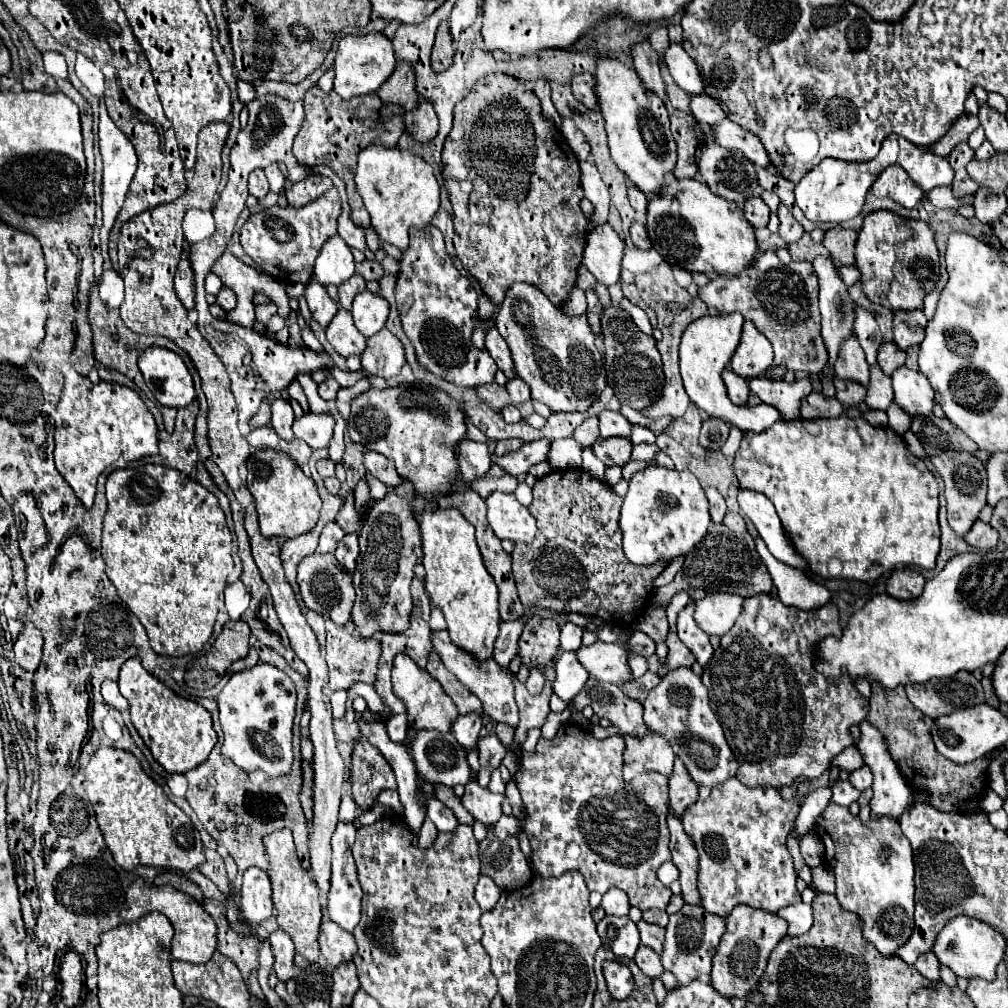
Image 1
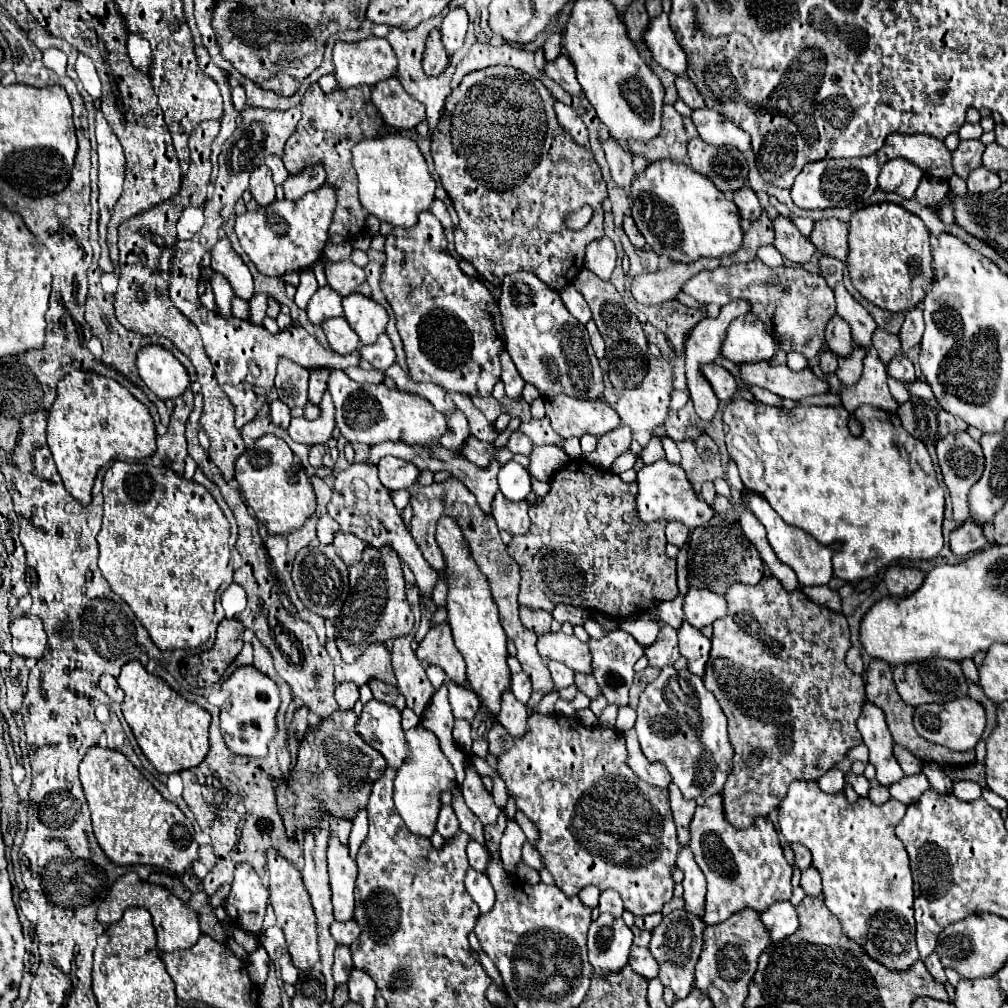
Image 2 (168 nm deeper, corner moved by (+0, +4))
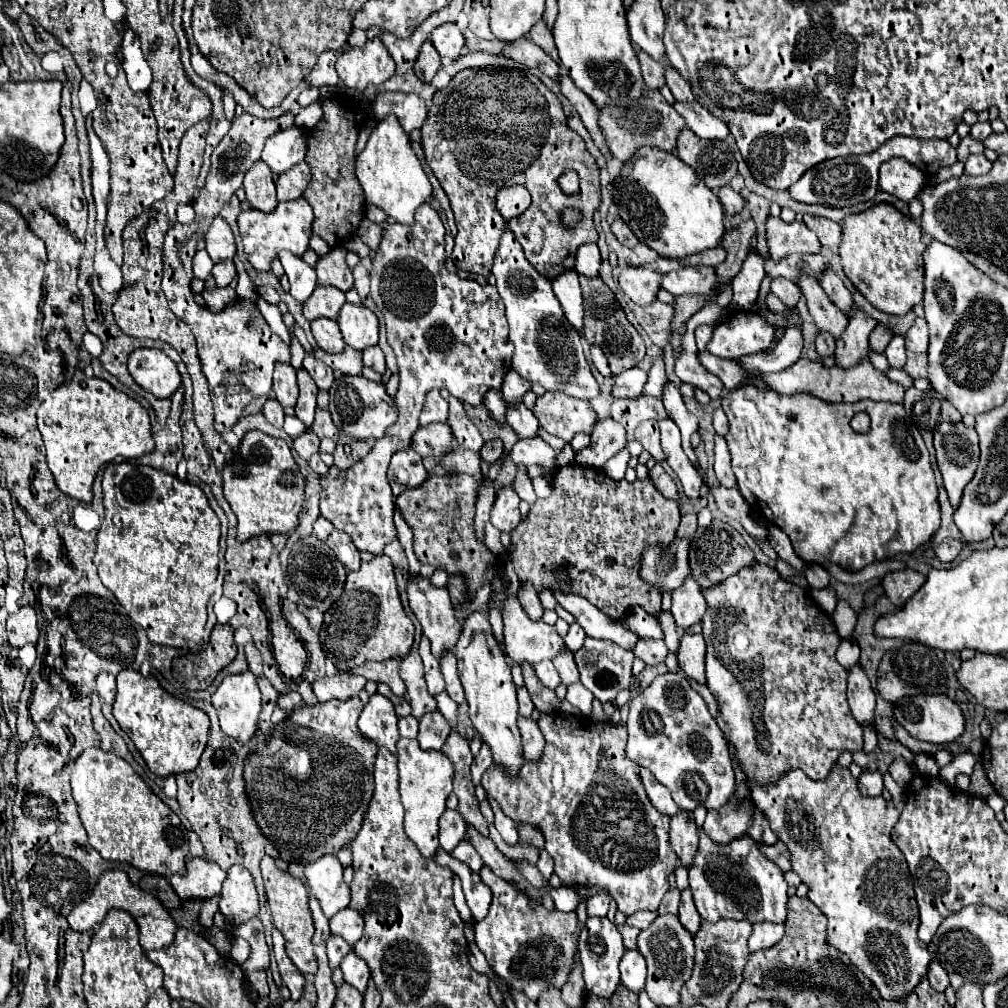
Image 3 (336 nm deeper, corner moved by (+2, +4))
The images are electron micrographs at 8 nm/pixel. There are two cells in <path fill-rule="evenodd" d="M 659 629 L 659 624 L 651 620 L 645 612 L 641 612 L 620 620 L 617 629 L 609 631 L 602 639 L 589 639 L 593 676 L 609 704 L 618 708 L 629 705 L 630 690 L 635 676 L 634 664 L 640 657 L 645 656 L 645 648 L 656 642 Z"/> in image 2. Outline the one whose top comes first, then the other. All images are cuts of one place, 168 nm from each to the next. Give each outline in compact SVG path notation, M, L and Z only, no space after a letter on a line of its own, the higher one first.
M641 612L620 620L618 628L630 633L640 645L646 648L656 642L660 625L651 620L645 612Z
M617 627L615 631L609 631L602 639L589 639L589 649L592 653L592 667L593 676L597 681L597 685L600 686L601 693L606 697L609 704L623 707L623 705L629 705L630 690L635 676L634 664L645 656L645 647L640 645L630 633Z

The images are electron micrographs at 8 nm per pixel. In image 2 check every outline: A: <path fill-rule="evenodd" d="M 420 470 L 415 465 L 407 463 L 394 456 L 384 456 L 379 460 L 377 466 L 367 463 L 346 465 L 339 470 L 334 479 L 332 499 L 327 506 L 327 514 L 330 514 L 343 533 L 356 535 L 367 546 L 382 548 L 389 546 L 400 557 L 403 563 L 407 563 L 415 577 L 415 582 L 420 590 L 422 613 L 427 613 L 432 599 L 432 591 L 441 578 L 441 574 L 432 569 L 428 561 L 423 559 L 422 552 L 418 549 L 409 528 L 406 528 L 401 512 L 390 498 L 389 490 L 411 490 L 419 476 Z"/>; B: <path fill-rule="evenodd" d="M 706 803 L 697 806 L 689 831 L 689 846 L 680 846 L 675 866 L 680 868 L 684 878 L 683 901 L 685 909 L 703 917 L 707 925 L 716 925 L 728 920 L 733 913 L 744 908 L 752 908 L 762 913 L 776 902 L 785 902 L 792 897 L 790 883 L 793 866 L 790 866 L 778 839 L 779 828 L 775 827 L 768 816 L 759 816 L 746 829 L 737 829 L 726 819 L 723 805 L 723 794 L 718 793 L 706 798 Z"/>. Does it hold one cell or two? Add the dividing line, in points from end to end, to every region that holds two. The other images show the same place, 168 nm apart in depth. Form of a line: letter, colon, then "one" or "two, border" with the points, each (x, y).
A: two, border (377, 466), (377, 477), (388, 490)
B: two, border (689, 846), (688, 848), (704, 875), (706, 882), (703, 916)

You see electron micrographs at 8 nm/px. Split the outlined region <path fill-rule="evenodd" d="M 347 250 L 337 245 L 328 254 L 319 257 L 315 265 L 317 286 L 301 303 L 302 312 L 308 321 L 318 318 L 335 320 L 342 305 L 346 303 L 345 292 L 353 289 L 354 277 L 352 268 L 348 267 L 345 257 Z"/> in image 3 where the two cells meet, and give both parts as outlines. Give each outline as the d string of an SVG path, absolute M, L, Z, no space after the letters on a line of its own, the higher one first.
M337 245L328 254L319 257L315 265L317 285L335 287L343 292L353 289L354 277L352 268L345 261L346 255L343 245Z
M317 285L304 301L301 303L302 312L308 321L314 322L318 318L335 320L342 305L346 303L345 292L331 286Z

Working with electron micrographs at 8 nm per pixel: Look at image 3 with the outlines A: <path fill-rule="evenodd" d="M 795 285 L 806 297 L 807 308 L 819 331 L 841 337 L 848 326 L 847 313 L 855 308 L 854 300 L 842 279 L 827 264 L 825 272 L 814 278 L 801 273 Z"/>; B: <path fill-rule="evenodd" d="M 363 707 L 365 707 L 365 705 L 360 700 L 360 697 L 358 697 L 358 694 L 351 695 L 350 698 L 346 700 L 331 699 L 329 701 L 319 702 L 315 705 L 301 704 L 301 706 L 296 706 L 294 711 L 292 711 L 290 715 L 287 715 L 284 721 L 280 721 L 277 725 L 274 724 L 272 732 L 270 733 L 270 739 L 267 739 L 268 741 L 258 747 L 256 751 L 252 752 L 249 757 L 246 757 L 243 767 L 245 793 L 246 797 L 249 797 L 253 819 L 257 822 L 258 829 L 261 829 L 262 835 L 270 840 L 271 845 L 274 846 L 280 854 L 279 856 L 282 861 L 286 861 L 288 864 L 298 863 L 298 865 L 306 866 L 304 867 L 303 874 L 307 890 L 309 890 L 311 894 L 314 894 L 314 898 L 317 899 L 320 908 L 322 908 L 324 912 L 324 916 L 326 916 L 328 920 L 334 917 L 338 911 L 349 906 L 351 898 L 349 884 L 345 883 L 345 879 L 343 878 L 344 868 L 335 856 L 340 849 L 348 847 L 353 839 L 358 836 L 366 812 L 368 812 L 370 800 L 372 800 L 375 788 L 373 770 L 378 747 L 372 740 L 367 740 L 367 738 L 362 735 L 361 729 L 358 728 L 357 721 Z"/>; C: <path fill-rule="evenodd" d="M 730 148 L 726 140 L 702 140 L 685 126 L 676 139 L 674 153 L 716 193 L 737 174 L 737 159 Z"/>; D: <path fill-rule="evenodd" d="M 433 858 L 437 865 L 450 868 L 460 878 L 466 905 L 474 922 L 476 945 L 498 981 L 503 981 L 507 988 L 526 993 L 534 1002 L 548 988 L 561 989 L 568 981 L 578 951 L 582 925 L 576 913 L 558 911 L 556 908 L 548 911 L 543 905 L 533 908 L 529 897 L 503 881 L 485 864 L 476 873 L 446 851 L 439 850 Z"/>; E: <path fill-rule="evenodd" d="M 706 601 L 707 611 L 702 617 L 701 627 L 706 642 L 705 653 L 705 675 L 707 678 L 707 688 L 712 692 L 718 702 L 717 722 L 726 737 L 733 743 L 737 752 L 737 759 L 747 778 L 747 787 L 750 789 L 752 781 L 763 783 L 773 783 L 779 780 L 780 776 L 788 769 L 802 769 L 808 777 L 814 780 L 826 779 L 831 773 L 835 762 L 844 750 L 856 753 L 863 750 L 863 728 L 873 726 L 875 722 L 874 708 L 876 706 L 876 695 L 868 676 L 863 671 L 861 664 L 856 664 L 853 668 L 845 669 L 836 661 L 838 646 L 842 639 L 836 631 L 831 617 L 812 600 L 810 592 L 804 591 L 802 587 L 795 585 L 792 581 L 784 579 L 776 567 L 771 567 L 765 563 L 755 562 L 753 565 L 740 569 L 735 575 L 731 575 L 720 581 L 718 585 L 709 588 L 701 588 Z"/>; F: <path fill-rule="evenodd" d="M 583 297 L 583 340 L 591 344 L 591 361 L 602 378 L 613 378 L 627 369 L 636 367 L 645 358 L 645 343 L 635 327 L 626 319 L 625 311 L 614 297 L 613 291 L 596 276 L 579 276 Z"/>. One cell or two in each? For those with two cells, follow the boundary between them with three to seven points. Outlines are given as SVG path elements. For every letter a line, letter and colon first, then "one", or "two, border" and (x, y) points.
A: two, border (818, 278), (819, 284), (826, 295), (846, 314)
B: two, border (335, 855), (326, 853), (320, 858), (304, 865)
C: one
D: two, border (479, 873), (481, 880), (491, 891), (492, 898), (487, 914), (474, 923)
E: two, border (847, 670), (846, 702), (853, 717), (863, 727)
F: two, border (591, 344), (593, 343), (601, 349), (614, 376)

